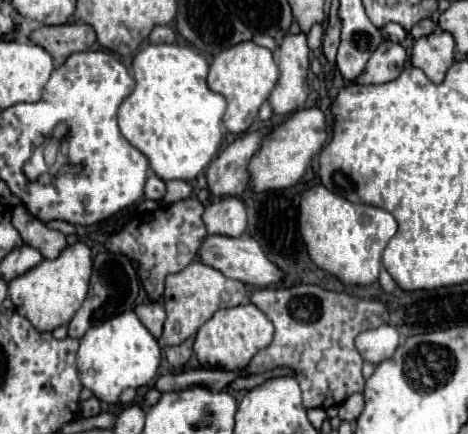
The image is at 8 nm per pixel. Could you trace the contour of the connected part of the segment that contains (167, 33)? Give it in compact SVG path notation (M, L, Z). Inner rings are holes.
M156 26L152 34L148 36L152 44L162 44L162 42L176 42L176 32L170 26Z

